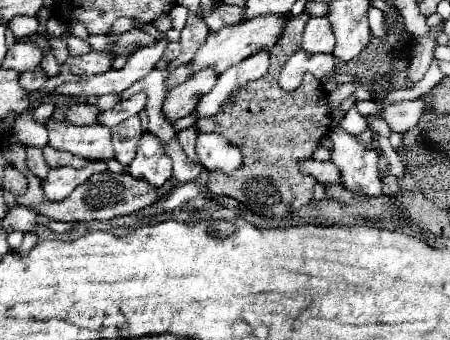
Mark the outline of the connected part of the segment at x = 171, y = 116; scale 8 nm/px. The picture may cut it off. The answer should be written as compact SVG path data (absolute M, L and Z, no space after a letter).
M198 70L198 74L192 74L182 84L172 88L164 102L166 120L172 122L188 116L194 110L198 98L214 88L216 78L218 74L214 74L214 70Z

